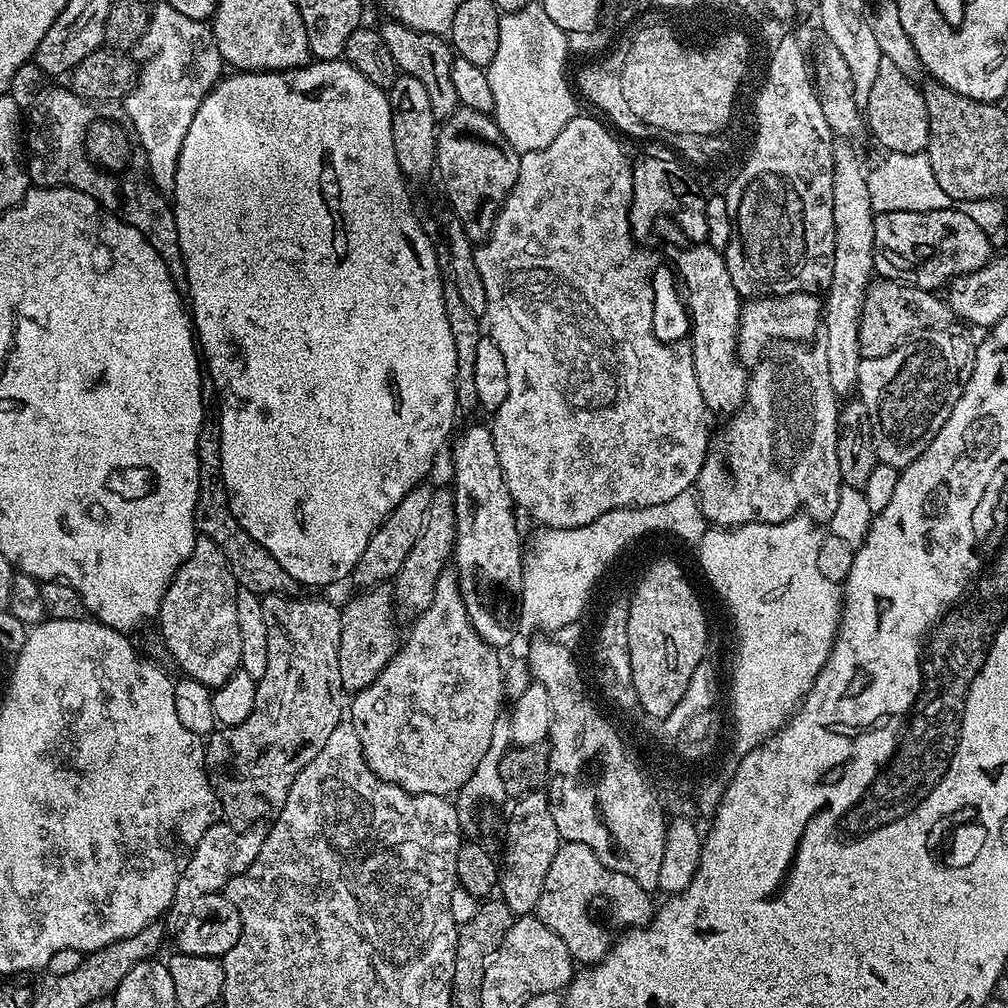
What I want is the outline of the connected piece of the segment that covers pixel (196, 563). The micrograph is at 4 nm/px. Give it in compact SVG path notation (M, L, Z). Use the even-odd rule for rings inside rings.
M197 535L190 558L180 564L162 598L159 639L167 655L176 659L185 677L211 690L222 687L240 670L242 637L238 631L237 587L222 550L210 538Z

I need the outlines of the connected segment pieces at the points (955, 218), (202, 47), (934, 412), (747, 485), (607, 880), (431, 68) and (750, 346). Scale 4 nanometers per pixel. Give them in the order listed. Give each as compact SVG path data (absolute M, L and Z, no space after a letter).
M949 206L925 212L882 212L875 217L875 275L925 290L940 290L955 276L965 276L993 259L989 233L974 222L971 211Z
M167 2L153 3L150 11L152 17L146 34L142 34L134 49L135 59L140 63L138 75L122 107L128 111L127 123L139 147L140 144L144 147L151 183L168 194L174 186L186 130L190 130L190 122L194 122L194 114L198 114L198 106L202 106L206 94L220 83L222 61L211 27L205 21L178 14Z
M947 327L917 332L882 358L861 359L856 388L870 414L870 430L879 463L904 469L934 442L954 410L974 359L973 349Z
M812 346L789 347L792 349L785 356L780 356L777 360L761 359L751 369L748 377L748 392L744 396L744 404L727 417L728 425L724 428L724 456L722 453L716 452L716 450L709 451L708 457L704 459L700 476L694 485L694 492L700 501L701 512L709 525L718 528L738 528L741 524L777 524L803 512L817 522L827 522L832 519L832 516L838 510L842 487L840 471L838 470L838 450L836 449L836 431L838 430L838 418L840 417L838 395L830 384L830 375L827 370L823 347L808 347Z
M564 842L558 854L554 854L550 870L546 870L544 893L535 915L566 942L566 950L570 950L577 965L591 966L600 962L625 930L650 923L654 903L648 896L649 889L638 886L634 878L607 868L590 846Z
M391 18L385 21L384 25L379 25L378 31L386 42L390 54L394 54L397 69L403 75L418 78L418 82L426 86L426 94L430 94L430 106L434 106L434 114L437 118L451 116L460 104L458 94L454 90L454 82L450 82L450 70L454 59L451 43L443 35L435 32L419 32Z
M791 292L788 296L762 296L752 298L740 309L740 333L736 347L740 350L740 359L756 362L765 355L764 347L775 340L788 342L808 342L816 331L822 328L822 300L819 295L810 292Z

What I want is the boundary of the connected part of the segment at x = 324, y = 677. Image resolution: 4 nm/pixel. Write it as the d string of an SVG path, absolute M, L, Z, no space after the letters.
M307 594L298 596L265 596L261 599L262 619L266 622L266 674L256 681L256 697L254 706L249 717L238 725L228 727L217 727L211 735L207 737L204 744L204 766L208 770L208 781L212 783L212 789L218 801L219 811L225 821L231 822L241 830L247 830L259 825L259 820L275 817L279 813L280 807L286 802L286 794L290 794L290 786L294 778L305 766L326 746L326 738L334 734L334 730L345 719L346 716L346 693L342 686L342 674L338 674L338 642L340 641L340 618L342 615L339 607L335 608L328 600L311 600Z

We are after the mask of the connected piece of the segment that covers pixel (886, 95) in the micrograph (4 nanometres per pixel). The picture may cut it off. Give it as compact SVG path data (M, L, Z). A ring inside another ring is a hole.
M881 58L878 62L878 75L874 77L874 87L866 105L866 128L885 153L914 154L924 152L930 138L930 122L924 101L924 93L915 88L913 79L902 74L894 62Z

